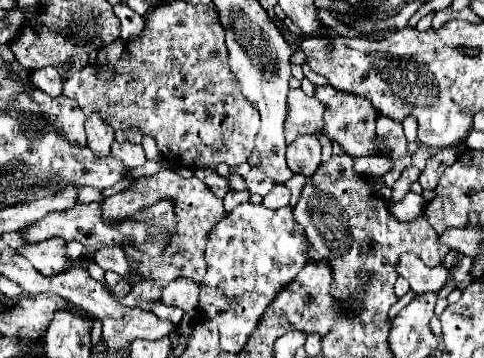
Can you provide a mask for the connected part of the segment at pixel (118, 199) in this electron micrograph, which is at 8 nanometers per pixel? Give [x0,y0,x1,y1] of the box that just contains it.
[102,168,222,286]

